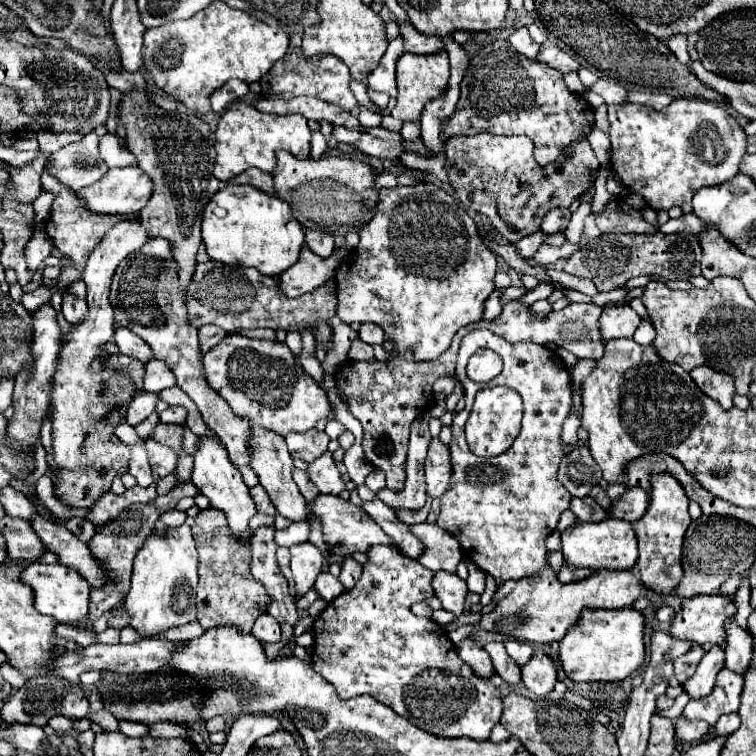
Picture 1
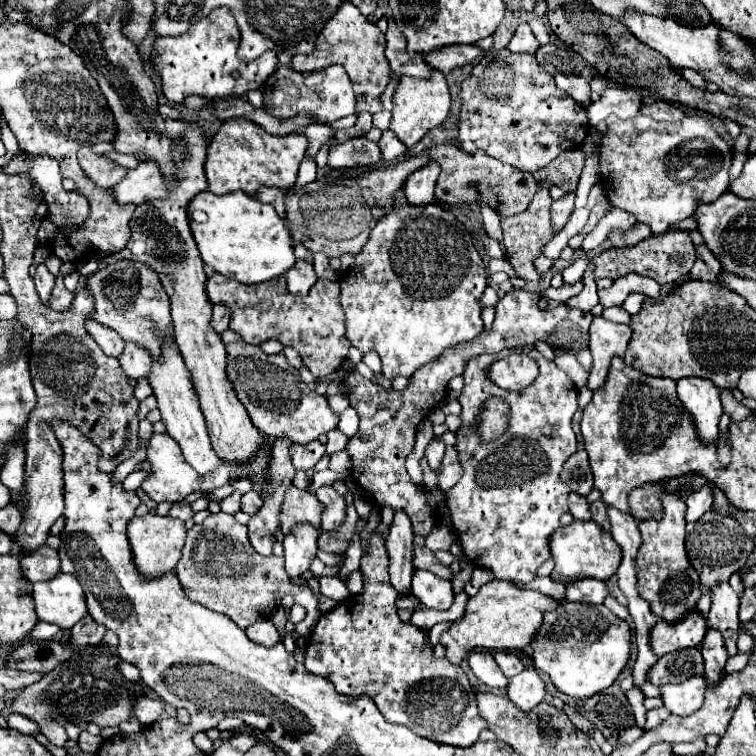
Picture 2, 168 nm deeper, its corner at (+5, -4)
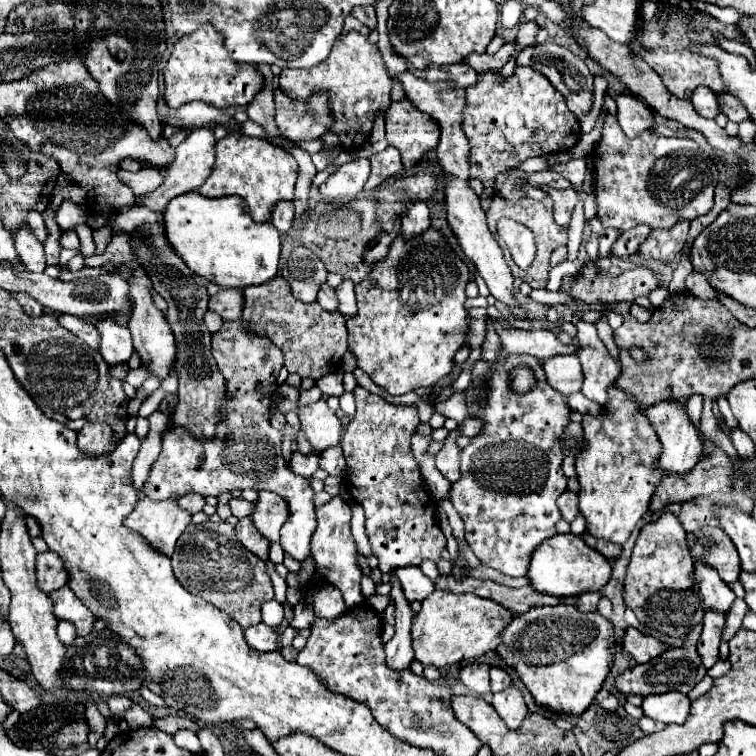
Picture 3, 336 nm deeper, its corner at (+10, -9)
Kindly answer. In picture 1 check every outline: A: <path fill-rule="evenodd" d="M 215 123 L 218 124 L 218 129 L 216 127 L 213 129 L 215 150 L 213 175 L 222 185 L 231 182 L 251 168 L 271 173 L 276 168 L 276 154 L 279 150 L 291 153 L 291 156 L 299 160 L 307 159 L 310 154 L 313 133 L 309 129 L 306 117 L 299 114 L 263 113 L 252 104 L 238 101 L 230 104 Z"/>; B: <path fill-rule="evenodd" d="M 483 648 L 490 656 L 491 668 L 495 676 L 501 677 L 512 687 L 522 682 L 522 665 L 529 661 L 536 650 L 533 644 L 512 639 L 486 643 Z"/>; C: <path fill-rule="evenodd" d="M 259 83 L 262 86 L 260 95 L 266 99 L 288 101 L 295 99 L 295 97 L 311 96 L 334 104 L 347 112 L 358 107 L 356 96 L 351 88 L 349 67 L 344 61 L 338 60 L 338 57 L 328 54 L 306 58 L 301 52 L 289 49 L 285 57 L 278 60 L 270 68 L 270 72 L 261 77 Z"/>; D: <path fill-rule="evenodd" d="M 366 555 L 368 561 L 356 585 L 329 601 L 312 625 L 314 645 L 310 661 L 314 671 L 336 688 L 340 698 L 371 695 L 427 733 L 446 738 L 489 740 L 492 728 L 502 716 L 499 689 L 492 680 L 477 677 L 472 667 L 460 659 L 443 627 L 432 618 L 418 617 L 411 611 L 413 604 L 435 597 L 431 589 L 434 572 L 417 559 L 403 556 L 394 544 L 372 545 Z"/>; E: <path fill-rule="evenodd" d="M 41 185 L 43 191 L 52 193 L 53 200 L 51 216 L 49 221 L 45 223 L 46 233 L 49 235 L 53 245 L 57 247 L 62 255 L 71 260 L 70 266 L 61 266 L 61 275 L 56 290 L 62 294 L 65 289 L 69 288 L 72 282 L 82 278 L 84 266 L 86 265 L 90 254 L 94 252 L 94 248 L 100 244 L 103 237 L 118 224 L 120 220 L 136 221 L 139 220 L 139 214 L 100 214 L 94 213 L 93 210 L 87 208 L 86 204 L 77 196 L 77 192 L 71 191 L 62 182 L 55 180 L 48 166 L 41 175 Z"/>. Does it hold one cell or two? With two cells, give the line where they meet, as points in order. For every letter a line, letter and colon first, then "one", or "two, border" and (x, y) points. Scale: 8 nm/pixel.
A: one
B: two, border (503, 642), (505, 652), (520, 668)
C: one
D: one
E: one

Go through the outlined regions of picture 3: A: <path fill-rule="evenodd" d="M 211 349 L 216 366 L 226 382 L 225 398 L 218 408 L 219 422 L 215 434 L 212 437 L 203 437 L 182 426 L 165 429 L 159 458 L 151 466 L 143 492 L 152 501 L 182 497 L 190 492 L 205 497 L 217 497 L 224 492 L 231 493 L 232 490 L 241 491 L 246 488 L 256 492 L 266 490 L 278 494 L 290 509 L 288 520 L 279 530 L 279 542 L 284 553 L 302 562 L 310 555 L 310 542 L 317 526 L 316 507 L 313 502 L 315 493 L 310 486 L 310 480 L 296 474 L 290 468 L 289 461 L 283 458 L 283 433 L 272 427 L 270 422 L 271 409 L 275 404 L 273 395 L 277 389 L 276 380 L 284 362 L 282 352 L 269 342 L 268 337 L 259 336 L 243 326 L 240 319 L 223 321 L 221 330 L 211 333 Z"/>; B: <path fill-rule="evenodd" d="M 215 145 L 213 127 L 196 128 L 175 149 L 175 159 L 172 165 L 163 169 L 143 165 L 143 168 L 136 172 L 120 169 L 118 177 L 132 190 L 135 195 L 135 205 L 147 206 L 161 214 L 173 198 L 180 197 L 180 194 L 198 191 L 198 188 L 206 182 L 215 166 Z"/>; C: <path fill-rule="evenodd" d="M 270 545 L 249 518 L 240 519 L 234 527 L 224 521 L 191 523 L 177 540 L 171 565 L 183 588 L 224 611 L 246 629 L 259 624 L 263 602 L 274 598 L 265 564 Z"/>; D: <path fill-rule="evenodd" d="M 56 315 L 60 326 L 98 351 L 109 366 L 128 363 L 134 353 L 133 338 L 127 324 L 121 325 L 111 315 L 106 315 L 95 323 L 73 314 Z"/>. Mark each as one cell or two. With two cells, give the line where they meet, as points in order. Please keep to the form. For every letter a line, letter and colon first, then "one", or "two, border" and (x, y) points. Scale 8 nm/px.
A: one
B: two, border (161, 169), (164, 176), (163, 181), (142, 200), (143, 204)
C: two, border (233, 527), (235, 537), (256, 556), (264, 560)
D: two, border (95, 323), (94, 327), (99, 336), (97, 350)

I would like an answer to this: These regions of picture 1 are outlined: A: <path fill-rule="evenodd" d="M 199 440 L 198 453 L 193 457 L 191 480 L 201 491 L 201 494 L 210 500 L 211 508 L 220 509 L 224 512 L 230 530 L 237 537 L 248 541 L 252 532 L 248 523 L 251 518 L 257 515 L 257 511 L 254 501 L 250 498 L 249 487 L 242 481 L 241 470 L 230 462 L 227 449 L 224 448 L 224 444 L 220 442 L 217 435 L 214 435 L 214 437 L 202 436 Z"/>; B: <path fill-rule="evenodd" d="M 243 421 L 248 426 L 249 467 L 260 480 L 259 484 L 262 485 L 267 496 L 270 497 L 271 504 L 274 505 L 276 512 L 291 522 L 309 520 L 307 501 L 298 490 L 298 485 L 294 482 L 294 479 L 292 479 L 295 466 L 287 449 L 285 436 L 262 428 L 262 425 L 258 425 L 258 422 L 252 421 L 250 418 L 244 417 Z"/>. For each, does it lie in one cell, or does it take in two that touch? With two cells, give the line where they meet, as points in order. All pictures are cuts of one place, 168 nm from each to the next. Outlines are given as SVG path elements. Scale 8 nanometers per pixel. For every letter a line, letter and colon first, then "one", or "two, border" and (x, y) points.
A: one
B: one

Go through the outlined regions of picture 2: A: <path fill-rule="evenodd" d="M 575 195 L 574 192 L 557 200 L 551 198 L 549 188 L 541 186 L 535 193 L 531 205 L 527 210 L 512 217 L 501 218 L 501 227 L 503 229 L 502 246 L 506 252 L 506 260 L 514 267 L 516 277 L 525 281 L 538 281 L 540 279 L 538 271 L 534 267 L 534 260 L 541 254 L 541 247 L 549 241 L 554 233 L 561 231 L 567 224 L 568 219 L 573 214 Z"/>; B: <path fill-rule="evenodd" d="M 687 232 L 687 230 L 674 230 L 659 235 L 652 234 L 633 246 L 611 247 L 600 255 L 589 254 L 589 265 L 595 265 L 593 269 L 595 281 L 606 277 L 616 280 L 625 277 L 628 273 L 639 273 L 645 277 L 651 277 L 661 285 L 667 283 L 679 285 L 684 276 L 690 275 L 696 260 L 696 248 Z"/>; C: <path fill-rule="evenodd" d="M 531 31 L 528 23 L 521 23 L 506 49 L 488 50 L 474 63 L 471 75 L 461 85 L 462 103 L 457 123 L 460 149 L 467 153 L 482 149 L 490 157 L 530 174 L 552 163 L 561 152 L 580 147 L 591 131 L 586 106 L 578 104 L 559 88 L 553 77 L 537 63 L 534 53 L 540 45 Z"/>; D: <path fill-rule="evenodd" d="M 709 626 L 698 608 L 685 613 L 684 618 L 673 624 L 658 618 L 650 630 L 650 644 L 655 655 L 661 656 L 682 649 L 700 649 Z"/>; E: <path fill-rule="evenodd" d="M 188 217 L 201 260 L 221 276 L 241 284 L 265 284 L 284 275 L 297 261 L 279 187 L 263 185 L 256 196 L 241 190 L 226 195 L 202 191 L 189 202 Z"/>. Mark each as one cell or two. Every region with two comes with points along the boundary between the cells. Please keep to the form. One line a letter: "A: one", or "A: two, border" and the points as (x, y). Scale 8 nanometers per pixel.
A: two, border (554, 200), (550, 205), (549, 217), (551, 227), (555, 232)
B: one
C: two, border (506, 48), (512, 52), (524, 52), (533, 55)
D: one
E: two, border (255, 198), (270, 204), (279, 215), (285, 218)

